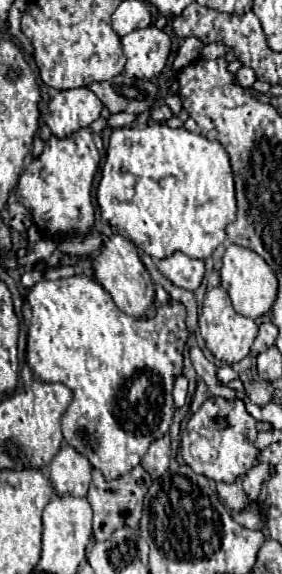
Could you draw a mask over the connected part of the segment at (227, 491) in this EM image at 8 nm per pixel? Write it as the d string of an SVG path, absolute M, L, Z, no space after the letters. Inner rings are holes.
M239 477L233 483L217 483L217 491L221 495L221 499L227 503L227 507L231 509L245 509L245 501L243 501L243 477Z

